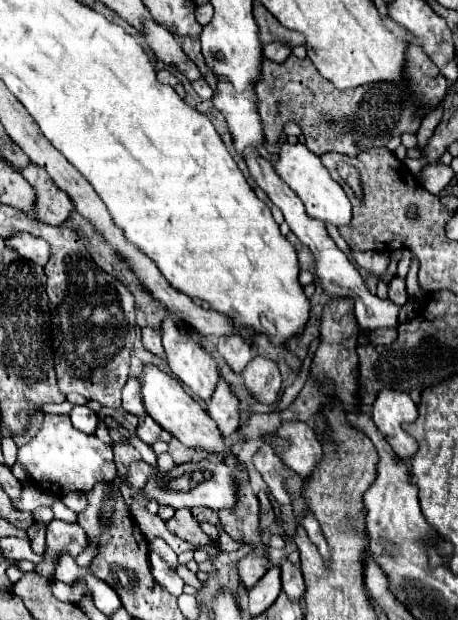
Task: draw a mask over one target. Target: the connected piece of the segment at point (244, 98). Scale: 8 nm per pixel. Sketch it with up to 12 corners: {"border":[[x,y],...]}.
{"border":[[219,79],[213,105],[225,115],[235,147],[263,145],[255,89],[237,93]]}

